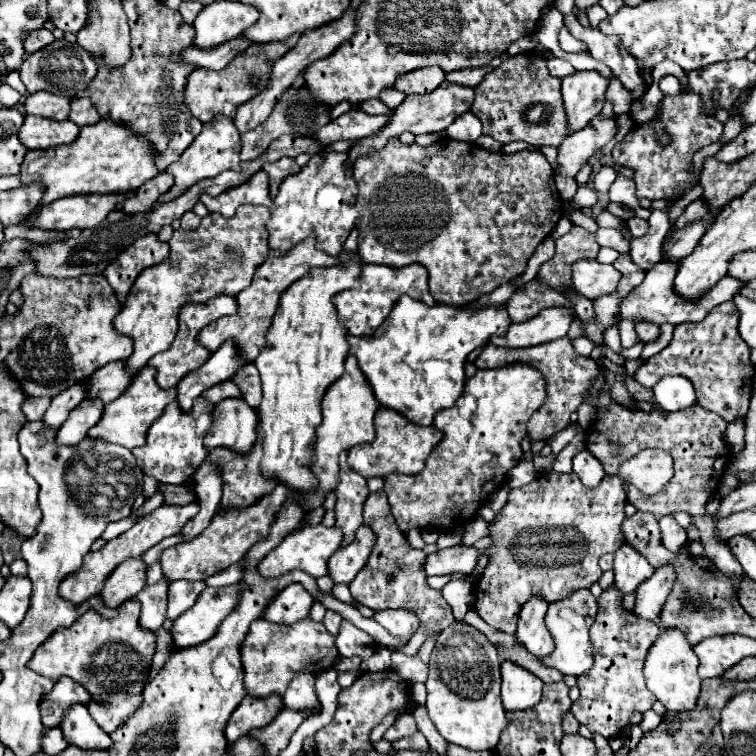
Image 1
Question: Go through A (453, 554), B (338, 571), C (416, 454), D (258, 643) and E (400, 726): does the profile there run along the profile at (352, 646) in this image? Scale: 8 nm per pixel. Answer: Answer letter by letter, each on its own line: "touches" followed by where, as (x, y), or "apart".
A: apart
B: apart
C: apart
D: touches (336, 647)
E: apart

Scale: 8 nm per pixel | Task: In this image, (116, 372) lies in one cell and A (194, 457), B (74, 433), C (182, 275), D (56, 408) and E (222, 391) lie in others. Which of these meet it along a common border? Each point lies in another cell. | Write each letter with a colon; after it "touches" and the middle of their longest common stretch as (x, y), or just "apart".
A: apart
B: touches (96, 400)
C: touches (127, 368)
D: touches (84, 390)
E: apart

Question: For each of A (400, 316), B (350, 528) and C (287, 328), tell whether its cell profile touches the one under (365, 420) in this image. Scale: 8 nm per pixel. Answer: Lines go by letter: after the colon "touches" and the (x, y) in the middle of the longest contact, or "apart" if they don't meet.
A: touches (365, 378)
B: touches (338, 469)
C: touches (319, 424)

